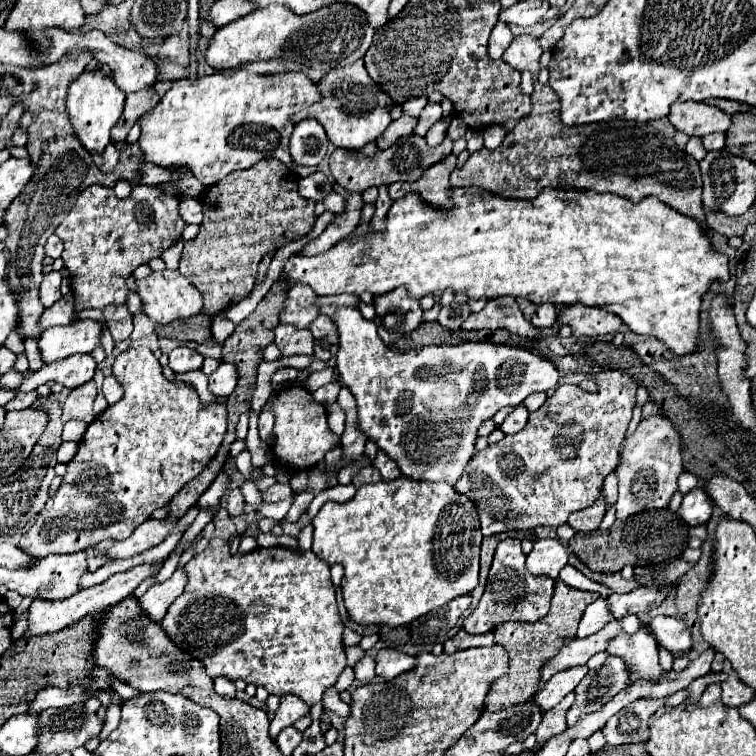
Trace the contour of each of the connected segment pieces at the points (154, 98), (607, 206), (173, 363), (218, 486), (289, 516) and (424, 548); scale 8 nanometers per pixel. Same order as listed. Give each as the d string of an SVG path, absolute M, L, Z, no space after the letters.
M148 87L148 89L142 89L142 91L136 91L132 95L126 97L126 105L124 105L124 113L118 121L118 125L112 129L112 139L116 143L124 143L126 141L126 135L130 133L132 125L150 109L154 109L158 105L160 97L158 93Z
M452 187L448 189L450 193L450 201L454 203L454 207L450 209L434 209L434 205L428 205L418 193L408 193L406 197L398 199L392 203L388 215L386 215L386 229L376 233L372 229L372 225L368 225L366 233L358 233L358 229L344 237L342 241L338 241L334 247L330 247L326 253L322 255L314 255L314 257L306 257L306 255L292 255L284 261L282 265L282 273L280 279L284 279L284 283L288 287L292 285L308 285L312 287L312 291L316 295L342 295L342 293L352 293L352 295L360 295L364 291L372 293L372 295L380 295L380 293L388 293L396 287L406 287L408 297L412 299L422 299L426 295L438 295L444 293L446 289L452 289L454 293L466 293L470 299L494 299L500 295L510 295L510 297L524 297L536 305L542 303L554 303L554 305L588 305L588 307L600 307L608 313L618 315L630 331L640 333L640 335L650 335L660 339L664 345L668 345L676 355L684 355L684 353L692 353L698 345L698 315L700 315L700 299L706 293L706 289L710 287L710 283L714 279L722 279L726 281L730 277L728 271L728 257L714 253L710 247L710 235L702 231L702 227L692 221L686 215L680 215L678 211L674 211L672 207L664 205L662 201L658 201L656 197L648 197L642 199L640 203L632 203L628 199L622 199L620 195L610 195L610 193L596 193L590 189L564 189L564 187L548 187L542 189L538 193L536 199L504 199L496 193L490 193L486 189L480 187Z
M180 345L180 347L174 347L168 355L168 365L174 373L188 373L188 371L196 371L202 367L202 361L204 357L200 353L196 353L194 349L186 347L186 345Z
M220 473L216 479L214 479L214 483L202 493L202 497L198 499L198 505L200 507L208 507L208 509L216 509L218 507L218 501L220 501L220 497L226 493L226 483L228 483L228 473Z
M298 493L296 497L294 497L294 503L292 503L292 507L290 507L290 511L286 513L286 521L290 521L290 523L294 523L306 509L308 509L308 505L310 505L310 501L312 501L312 497L314 495L310 495L310 493Z
M402 475L394 481L364 485L346 503L326 503L312 519L312 525L312 551L326 563L340 563L344 567L340 583L344 605L350 619L358 625L406 625L458 595L470 593L478 585L482 533L476 505L444 481L412 481Z

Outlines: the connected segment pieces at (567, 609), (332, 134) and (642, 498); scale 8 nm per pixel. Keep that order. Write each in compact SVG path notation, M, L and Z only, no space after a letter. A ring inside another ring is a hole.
M558 581L554 587L550 611L546 617L542 617L536 623L506 621L506 623L496 625L494 637L496 637L496 643L500 643L508 651L510 669L504 677L500 677L490 687L488 697L486 697L486 709L488 711L500 711L500 709L506 709L512 705L526 703L534 695L534 691L540 685L540 669L560 651L560 647L564 647L568 641L572 641L576 637L578 619L582 617L586 605L596 601L596 597L600 597L600 595L590 593L590 591L578 591L578 589L572 589L572 587L564 585L562 581Z
M354 61L346 67L330 69L328 75L318 83L322 101L312 105L306 111L306 117L314 117L322 123L328 133L328 139L342 149L362 149L366 143L376 141L384 129L390 125L390 109L394 101L372 81L372 77L364 69L364 61ZM338 85L352 85L352 87L338 87Z
M660 413L642 419L638 429L626 439L622 459L618 463L620 495L616 501L616 517L626 519L648 509L662 509L668 505L672 493L678 489L676 479L684 471L680 457L680 435L674 425Z

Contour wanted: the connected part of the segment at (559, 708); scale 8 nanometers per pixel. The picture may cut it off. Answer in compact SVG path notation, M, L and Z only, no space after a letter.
M568 693L554 709L544 711L544 721L540 721L540 729L536 729L536 739L546 741L566 729L566 711L574 703L574 693Z

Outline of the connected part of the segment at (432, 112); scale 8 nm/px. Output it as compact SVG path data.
M428 103L428 105L424 107L424 111L422 111L422 115L418 117L418 125L416 125L414 133L424 137L426 131L428 131L434 123L438 123L440 119L442 119L442 107L440 107L440 103Z

